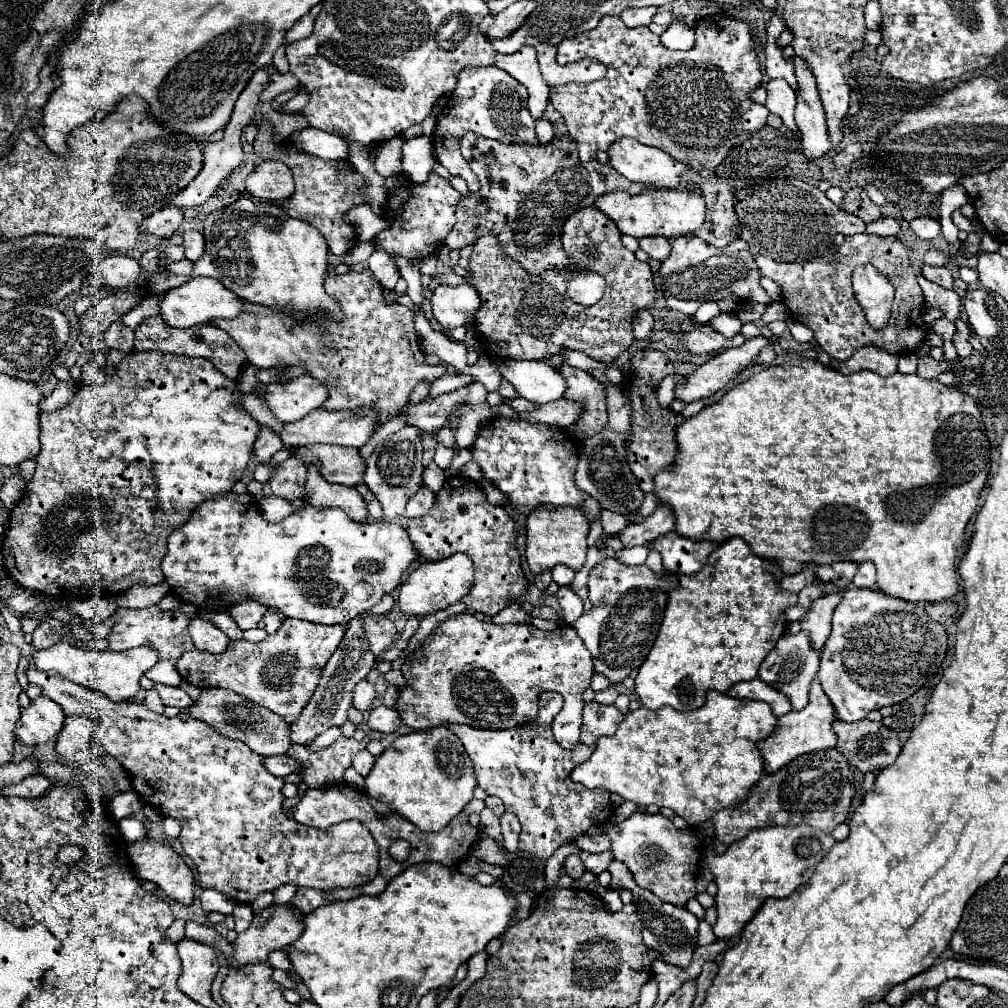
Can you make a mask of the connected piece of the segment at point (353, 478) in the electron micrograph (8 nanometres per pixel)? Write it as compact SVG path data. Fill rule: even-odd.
M304 445L294 449L294 457L306 465L320 463L320 471L324 471L324 479L328 483L340 483L356 487L362 483L364 475L364 459L358 455L358 449L340 447L340 445Z

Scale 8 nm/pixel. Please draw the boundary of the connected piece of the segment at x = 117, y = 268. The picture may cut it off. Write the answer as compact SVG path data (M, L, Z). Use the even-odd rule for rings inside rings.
M112 255L112 257L104 259L98 267L106 279L106 285L112 289L136 287L140 271L142 271L140 263L128 255Z

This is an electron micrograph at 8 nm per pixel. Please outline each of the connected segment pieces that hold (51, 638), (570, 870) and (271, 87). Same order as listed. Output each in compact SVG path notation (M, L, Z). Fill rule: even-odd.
M58 619L44 621L32 635L32 647L34 649L48 649L62 639L68 639L68 631L64 629L64 623Z
M570 855L570 857L566 859L566 863L564 863L564 869L566 869L566 873L568 873L574 881L580 879L582 873L584 873L584 865L582 865L582 861L580 861L578 855Z
M268 65L266 71L270 71L270 81L268 81L266 89L260 93L262 103L274 101L276 95L280 95L284 91L292 91L294 87L298 87L294 73L278 73L278 69L274 69L274 65Z

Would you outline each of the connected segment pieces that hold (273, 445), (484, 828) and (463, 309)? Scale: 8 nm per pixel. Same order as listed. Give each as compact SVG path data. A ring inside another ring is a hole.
M262 427L260 435L258 435L256 443L254 443L254 455L258 457L258 461L264 463L264 461L272 459L272 455L278 453L282 447L284 445L282 445L280 437L276 433L272 433L268 427Z
M484 809L480 813L480 831L490 835L492 839L496 839L498 843L502 843L502 837L500 837L500 821L498 817L490 811L490 809Z
M468 283L456 287L438 285L430 295L430 303L434 319L444 329L454 329L474 317L474 311L480 307L480 297Z

